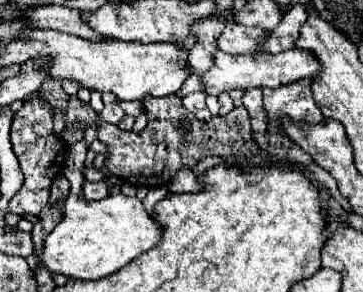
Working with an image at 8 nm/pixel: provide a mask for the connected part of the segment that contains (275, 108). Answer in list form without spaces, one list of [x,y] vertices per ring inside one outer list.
[[[311,78],[297,80],[279,88],[263,88],[263,106],[267,112],[269,132],[285,136],[283,120],[293,122],[309,122],[309,124],[323,124],[323,112],[319,104],[313,100],[311,92]]]

